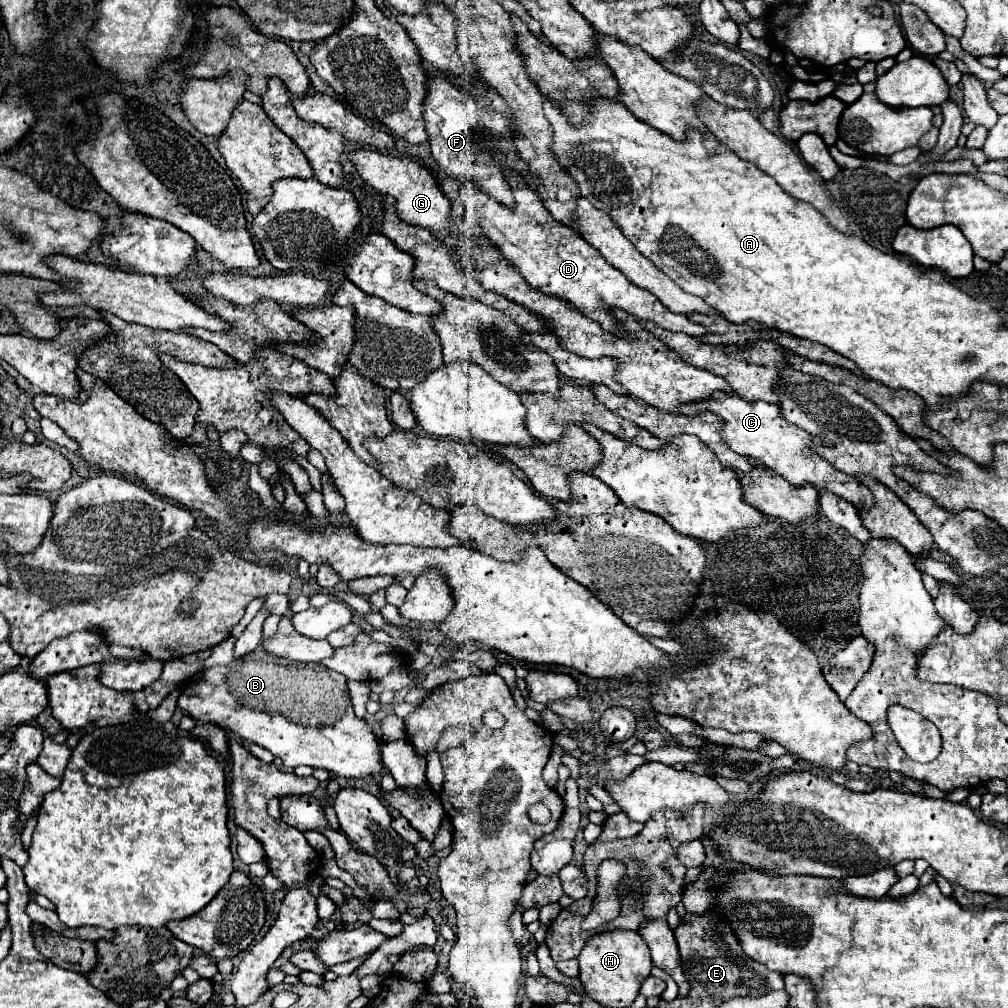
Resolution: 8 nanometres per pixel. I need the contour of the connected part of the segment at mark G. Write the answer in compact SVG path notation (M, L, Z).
M355 149L349 153L351 163L365 183L381 193L389 193L397 201L397 213L405 223L427 227L427 229L447 229L451 225L451 201L441 193L435 179L427 169L407 157L393 157L377 149Z

